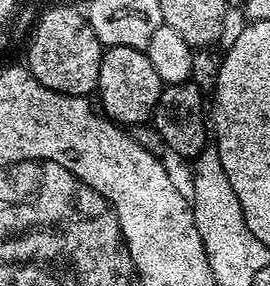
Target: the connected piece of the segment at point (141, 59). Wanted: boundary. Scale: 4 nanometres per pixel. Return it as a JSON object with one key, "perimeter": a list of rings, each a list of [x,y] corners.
{"perimeter":[[[130,46],[108,48],[100,57],[100,73],[96,92],[100,96],[99,107],[107,119],[120,126],[147,124],[158,106],[162,85],[154,66],[150,66],[147,51]]]}

